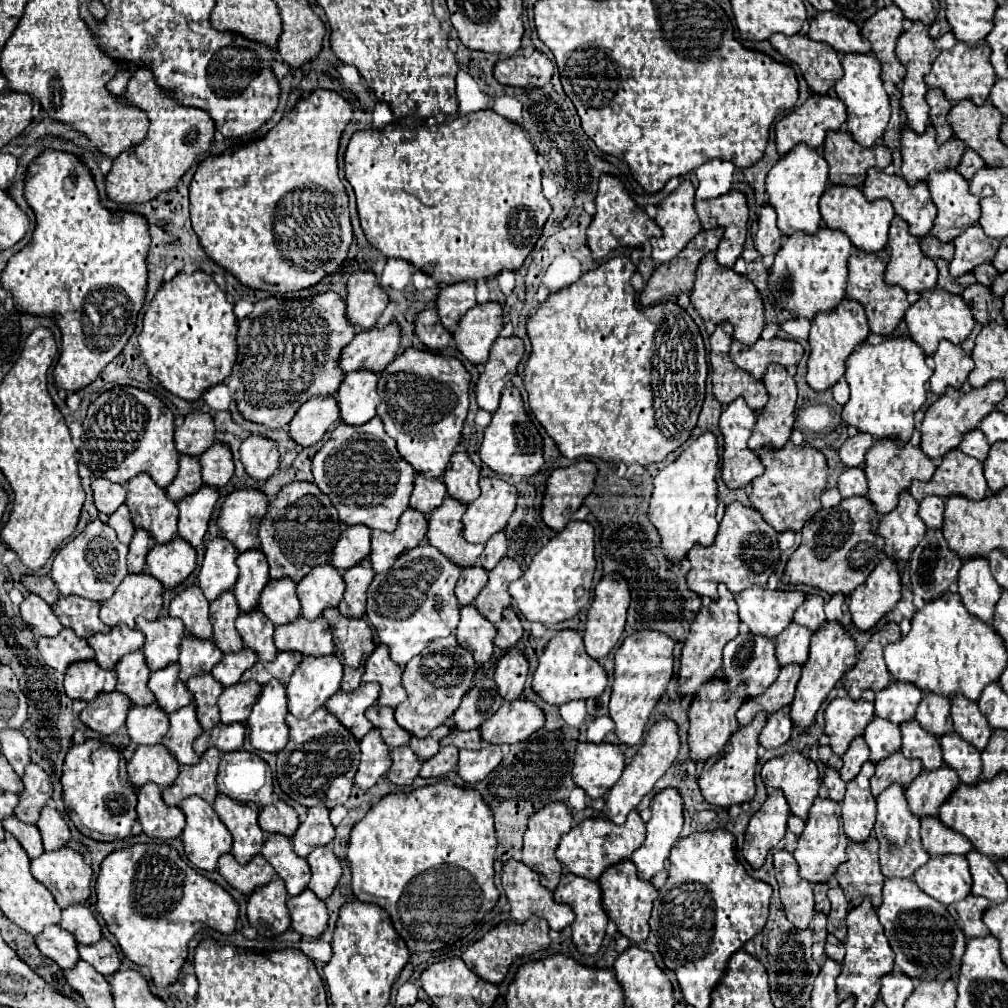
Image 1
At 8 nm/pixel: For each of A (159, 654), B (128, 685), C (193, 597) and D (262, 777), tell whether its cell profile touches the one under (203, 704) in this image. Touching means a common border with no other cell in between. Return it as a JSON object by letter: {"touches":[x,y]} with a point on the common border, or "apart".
{"A":"apart","B":"apart","C":"apart","D":"apart"}

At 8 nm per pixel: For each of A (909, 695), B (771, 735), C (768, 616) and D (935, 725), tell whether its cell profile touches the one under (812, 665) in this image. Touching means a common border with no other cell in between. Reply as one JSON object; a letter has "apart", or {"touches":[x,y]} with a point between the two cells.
{"A":"apart","B":{"touches":[789,716]},"C":"apart","D":"apart"}

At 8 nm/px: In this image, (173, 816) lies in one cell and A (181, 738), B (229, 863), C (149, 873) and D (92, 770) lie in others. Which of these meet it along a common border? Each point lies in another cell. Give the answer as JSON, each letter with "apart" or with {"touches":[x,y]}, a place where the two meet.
{"A":"apart","B":"apart","C":{"touches":[162,841]},"D":{"touches":[136,804]}}

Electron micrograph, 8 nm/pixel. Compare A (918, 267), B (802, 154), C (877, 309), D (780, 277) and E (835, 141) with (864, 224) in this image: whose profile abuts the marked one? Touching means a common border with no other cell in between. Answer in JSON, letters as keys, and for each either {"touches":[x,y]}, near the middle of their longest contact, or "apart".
{"A":{"touches":[888,232]},"B":{"touches":[818,204]},"C":{"touches":[868,253]},"D":{"touches":[841,231]},"E":{"touches":[845,185]}}

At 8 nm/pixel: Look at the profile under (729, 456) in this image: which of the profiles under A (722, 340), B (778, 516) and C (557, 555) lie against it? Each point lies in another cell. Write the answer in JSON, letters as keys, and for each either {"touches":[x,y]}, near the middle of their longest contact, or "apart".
{"A":{"touches":[745,403]},"B":{"touches":[760,464]},"C":"apart"}

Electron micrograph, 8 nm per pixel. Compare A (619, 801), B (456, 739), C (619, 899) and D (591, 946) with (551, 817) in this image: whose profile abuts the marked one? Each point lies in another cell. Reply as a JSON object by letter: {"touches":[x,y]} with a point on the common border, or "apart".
{"A":"apart","B":"apart","C":"apart","D":{"touches":[559,881]}}

